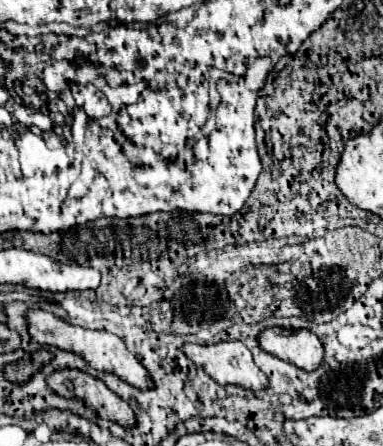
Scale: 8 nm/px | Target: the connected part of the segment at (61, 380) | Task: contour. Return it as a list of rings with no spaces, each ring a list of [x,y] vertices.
[[[79,369],[53,371],[47,377],[47,385],[63,397],[83,399],[85,405],[89,405],[99,413],[99,417],[117,421],[127,427],[135,423],[131,407],[121,397],[117,397],[111,389],[107,389],[103,381],[87,375],[85,371]]]

